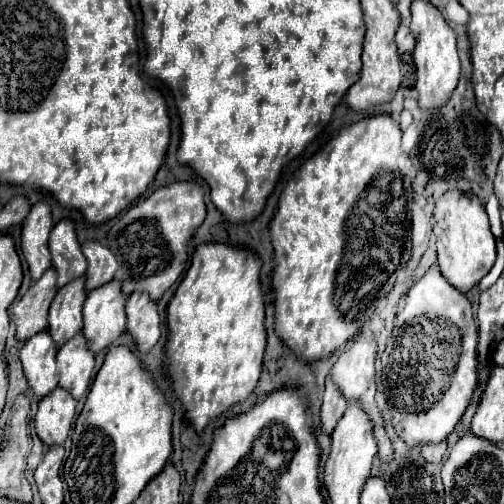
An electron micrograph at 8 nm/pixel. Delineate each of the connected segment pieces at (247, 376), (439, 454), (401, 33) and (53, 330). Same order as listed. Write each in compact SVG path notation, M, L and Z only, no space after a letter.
M204 242L194 248L190 268L180 282L174 298L168 304L168 330L170 338L166 344L166 366L176 396L186 408L188 420L196 432L202 432L212 418L226 412L230 406L246 400L260 378L262 356L266 346L264 330L264 292L260 284L262 260L250 248L228 246L220 242Z
M438 442L438 444L424 444L420 448L420 454L424 456L426 462L430 464L440 464L444 454L446 454L446 442Z
M400 24L398 32L396 32L396 44L398 44L400 52L412 52L414 50L416 40L414 40L414 34L410 32L410 28L406 24Z
M80 276L58 290L48 314L48 332L58 346L82 330L82 306L86 296L86 276Z

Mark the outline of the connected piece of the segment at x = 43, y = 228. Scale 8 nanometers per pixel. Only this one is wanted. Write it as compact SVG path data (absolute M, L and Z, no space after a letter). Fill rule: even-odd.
M40 200L32 206L30 214L26 216L26 220L22 222L22 254L30 264L30 272L32 272L32 280L38 280L50 266L52 266L52 258L50 258L50 250L48 250L48 236L52 230L54 222L52 222L52 214L50 214L50 206Z

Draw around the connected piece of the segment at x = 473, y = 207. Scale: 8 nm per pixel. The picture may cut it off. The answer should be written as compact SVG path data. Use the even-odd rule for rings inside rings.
M450 190L436 202L434 218L438 266L452 286L456 286L462 292L468 292L488 274L496 260L496 240L490 232L490 222L484 204L472 192Z

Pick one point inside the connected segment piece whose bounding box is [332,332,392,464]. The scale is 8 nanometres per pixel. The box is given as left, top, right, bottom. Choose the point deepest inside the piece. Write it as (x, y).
(354, 371)

